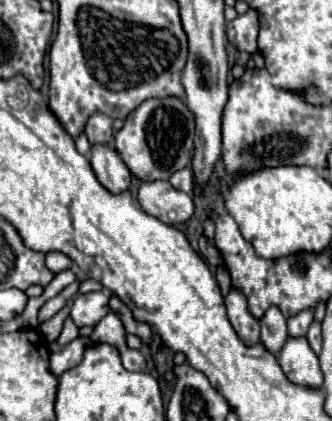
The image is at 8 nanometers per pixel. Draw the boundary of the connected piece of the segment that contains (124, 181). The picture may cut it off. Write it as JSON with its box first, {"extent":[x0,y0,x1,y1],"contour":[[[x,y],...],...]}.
{"extent":[90,146,132,194],"contour":[[[92,146],[92,158],[90,158],[92,170],[98,178],[98,182],[110,192],[110,194],[122,194],[130,188],[132,174],[126,168],[126,164],[120,160],[118,152],[110,146]]]}

